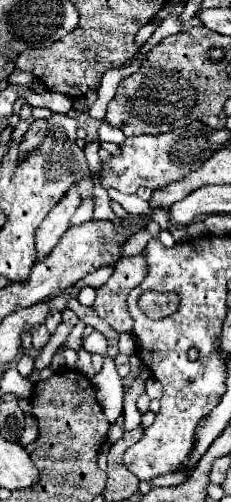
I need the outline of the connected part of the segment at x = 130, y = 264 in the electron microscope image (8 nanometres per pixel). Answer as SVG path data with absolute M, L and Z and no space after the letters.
M143 253L133 257L123 257L115 265L115 273L105 285L97 289L93 309L101 319L105 319L117 333L131 333L133 319L127 311L127 295L137 287L147 275L147 259Z

